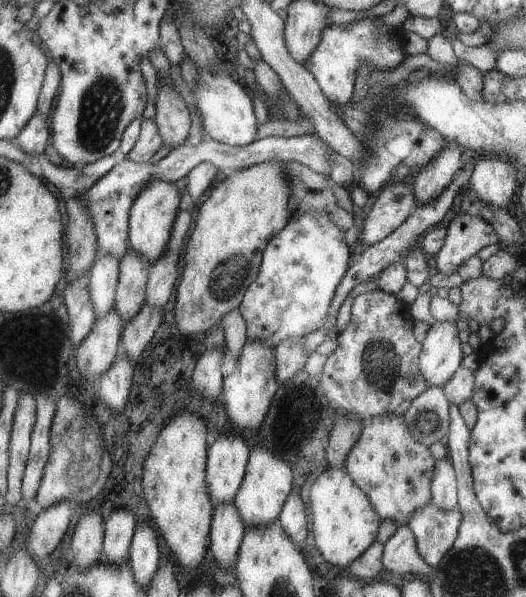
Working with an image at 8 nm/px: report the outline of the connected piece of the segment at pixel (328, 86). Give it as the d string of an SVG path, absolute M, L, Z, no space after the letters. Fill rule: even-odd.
M366 17L344 25L329 25L321 29L317 48L303 65L311 73L321 93L333 105L345 105L352 96L354 79L360 65L370 66L379 71L391 71L405 59L401 43L392 39L390 30L382 31L377 17ZM346 26L346 29L343 28Z

